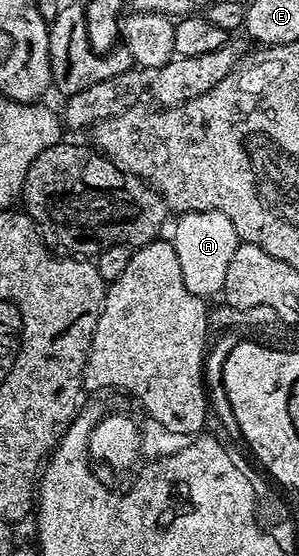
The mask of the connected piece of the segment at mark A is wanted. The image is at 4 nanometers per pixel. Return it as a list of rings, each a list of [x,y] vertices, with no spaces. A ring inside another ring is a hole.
[[[193,210],[176,220],[177,227],[173,230],[171,241],[175,256],[179,256],[179,269],[183,271],[187,292],[206,300],[212,299],[212,294],[220,295],[225,289],[231,256],[235,256],[239,245],[235,224],[231,224],[231,220],[217,210]]]

